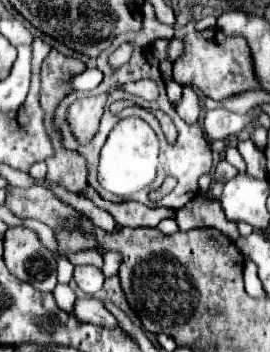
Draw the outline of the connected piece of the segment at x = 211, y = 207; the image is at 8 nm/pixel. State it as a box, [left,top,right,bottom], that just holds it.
[175,196,239,240]

